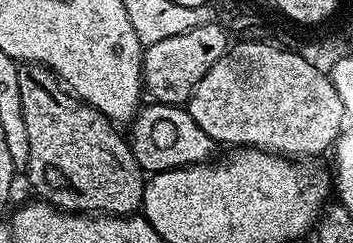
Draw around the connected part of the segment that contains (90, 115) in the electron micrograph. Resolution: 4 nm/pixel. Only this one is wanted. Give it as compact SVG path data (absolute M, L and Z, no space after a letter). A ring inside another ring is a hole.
M23 62L19 65L19 100L23 100L23 120L27 124L27 144L29 145L29 182L33 185L33 190L38 199L49 203L59 210L68 210L78 214L88 214L90 212L100 212L110 216L133 216L142 209L141 201L145 195L145 183L147 181L146 171L142 170L137 162L137 157L133 155L132 145L120 134L118 127L110 122L105 115L97 111L94 106L87 105L81 101L72 90L68 89L64 82L45 66L40 66L38 62Z

